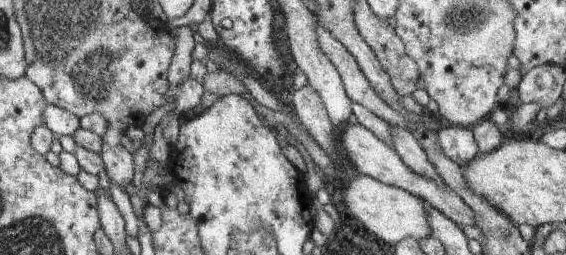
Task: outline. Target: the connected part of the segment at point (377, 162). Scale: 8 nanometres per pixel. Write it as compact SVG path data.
M361 124L346 125L340 134L342 141L343 153L348 157L348 161L356 167L360 174L376 178L378 181L384 182L386 185L391 185L408 193L414 194L421 198L424 202L428 202L430 206L441 211L446 217L449 217L453 222L457 222L462 228L466 225L475 225L476 214L473 209L466 205L465 200L460 197L452 189L448 189L446 185L438 186L437 182L430 181L429 178L422 177L420 174L415 174L403 161L399 153L387 143L379 141L374 134Z

